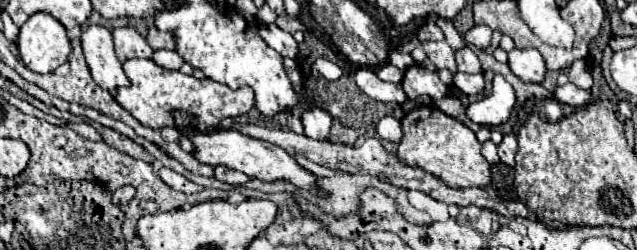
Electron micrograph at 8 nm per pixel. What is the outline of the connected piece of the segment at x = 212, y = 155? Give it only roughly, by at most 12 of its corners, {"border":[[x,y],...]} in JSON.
{"border":[[175,113],[193,131],[195,157],[261,181],[285,179],[319,197],[317,177],[273,143],[239,131],[205,133],[189,113]]}

